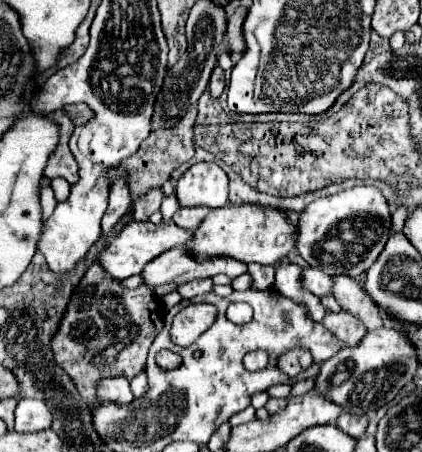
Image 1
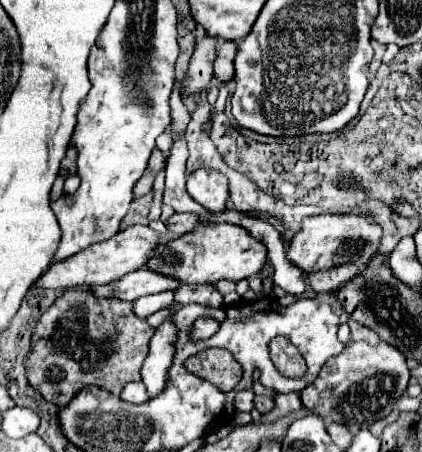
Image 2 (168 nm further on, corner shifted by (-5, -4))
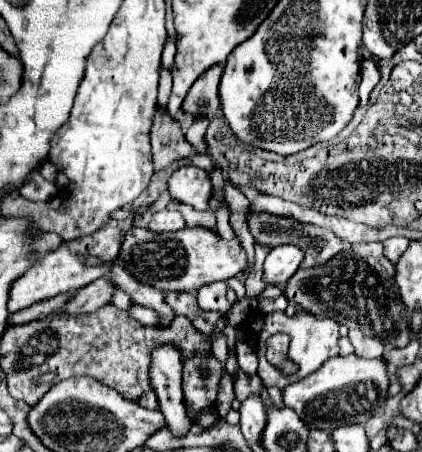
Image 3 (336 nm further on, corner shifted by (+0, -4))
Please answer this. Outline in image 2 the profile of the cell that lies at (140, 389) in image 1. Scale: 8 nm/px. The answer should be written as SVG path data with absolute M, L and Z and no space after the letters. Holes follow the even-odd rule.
M168 315L158 327L150 341L148 357L144 359L142 367L142 381L150 393L150 397L156 397L164 391L168 381L168 371L174 361L176 353L176 339L178 339L178 327L174 325L172 315Z

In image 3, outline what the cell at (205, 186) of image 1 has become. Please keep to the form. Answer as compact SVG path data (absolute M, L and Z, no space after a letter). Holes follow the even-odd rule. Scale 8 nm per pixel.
M187 165L177 169L169 179L169 193L173 199L187 203L195 209L209 209L209 197L213 195L207 171Z

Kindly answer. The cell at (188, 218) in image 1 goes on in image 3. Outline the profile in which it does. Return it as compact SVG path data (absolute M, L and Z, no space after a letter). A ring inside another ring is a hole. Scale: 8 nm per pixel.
M173 209L159 211L159 213L155 213L153 219L149 221L149 229L151 229L151 231L157 231L157 233L177 231L177 229L183 229L183 227L185 227L185 219L181 217L179 211L173 211Z

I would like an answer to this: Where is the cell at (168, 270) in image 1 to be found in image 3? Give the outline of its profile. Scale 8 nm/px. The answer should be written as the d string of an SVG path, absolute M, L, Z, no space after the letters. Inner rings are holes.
M101 277L93 283L89 283L87 287L79 289L71 303L65 305L65 313L93 313L97 309L101 309L103 305L111 303L113 299L113 293L117 289L113 289L113 283L107 279L107 277Z

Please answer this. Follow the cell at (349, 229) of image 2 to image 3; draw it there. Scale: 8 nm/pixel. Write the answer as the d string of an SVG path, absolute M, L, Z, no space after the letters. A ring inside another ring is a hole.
M277 245L265 259L265 283L271 285L285 285L289 277L297 271L299 263L303 261L301 247L297 245Z

